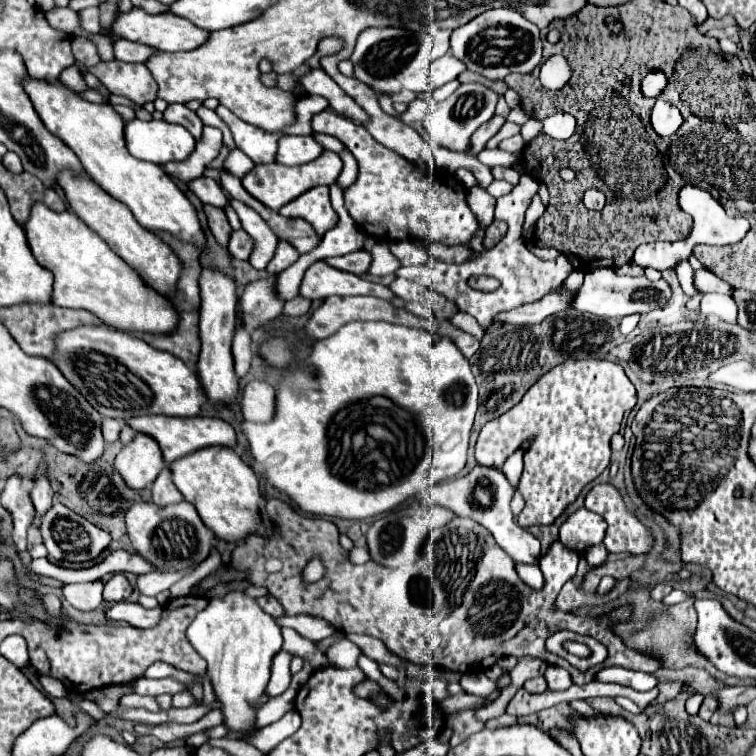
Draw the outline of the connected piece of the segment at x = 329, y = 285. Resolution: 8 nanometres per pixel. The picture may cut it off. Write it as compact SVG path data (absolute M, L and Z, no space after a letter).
M323 260L313 262L301 282L299 296L307 300L323 300L329 296L375 296L381 300L393 300L395 294L375 282L359 282L359 278L351 272L337 270Z

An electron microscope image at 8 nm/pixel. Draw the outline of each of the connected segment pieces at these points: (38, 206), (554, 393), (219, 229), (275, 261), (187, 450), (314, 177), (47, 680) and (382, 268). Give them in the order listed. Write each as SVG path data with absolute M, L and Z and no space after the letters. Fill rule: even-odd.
M35 202L23 230L35 260L53 272L55 280L51 302L55 306L83 308L99 316L109 326L139 332L169 334L179 322L179 316L167 298L151 292L137 272L111 252L111 248L107 248L107 244L71 210L53 212L43 202Z
M587 358L587 360L565 360L563 364L555 366L547 374L535 382L523 400L511 408L501 418L493 420L479 432L479 440L475 445L477 464L501 469L503 463L515 450L521 448L525 440L529 440L529 448L525 450L525 472L519 484L519 492L525 498L525 510L519 514L519 526L535 526L535 524L551 524L567 504L571 504L583 486L593 482L607 466L611 458L611 438L619 432L621 418L626 410L631 410L637 402L635 388L627 378L621 364L601 358ZM541 380L553 380L551 390L541 398Z
M205 204L205 214L207 214L207 222L209 222L209 228L211 228L217 244L227 248L227 242L229 242L229 236L231 236L233 230L227 222L225 212L219 212L219 208L211 208L211 206Z
M279 242L277 250L275 250L275 256L271 258L271 262L267 264L267 274L279 274L283 272L285 268L289 268L299 256L295 256L295 248L291 248L291 244L283 244Z
M149 414L149 416L127 418L125 424L131 426L135 432L151 436L159 444L159 448L163 452L163 458L165 458L165 464L171 464L173 460L177 460L181 456L187 456L187 454L191 454L195 450L201 450L205 446L229 446L229 448L237 446L235 430L225 420L219 420L219 418L207 418L207 416L173 418L173 416Z
M323 152L323 156L319 156L317 160L305 164L305 166L283 166L277 162L259 164L243 178L243 188L253 198L263 202L267 208L279 210L281 206L285 206L287 202L295 200L297 196L301 196L303 192L307 192L315 186L331 186L337 180L337 176L341 174L341 168L343 168L343 162L335 152Z
M37 672L37 678L39 678L43 690L45 690L49 696L53 696L53 698L63 698L63 696L65 696L65 688L63 688L63 684L61 684L59 680L55 680L55 678L51 678L51 676L43 676L43 674L39 674L39 672Z
M367 238L365 240L365 250L371 254L373 262L371 262L371 268L369 272L373 276L385 276L385 274L391 274L399 268L399 260L389 252L387 248L387 242L383 240L375 240L375 238Z

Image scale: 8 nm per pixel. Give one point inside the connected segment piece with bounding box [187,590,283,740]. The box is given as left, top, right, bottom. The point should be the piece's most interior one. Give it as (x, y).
(238, 640)

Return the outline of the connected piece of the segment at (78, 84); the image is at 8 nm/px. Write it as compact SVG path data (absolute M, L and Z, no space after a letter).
M73 64L71 68L65 68L59 78L61 78L61 82L63 82L65 86L69 86L69 88L75 90L75 92L85 92L85 90L89 90L87 84L85 84L85 80L83 80L83 76L81 76L81 68L79 68L77 64Z

